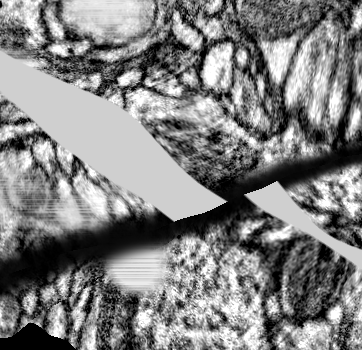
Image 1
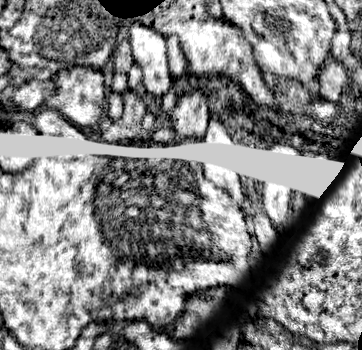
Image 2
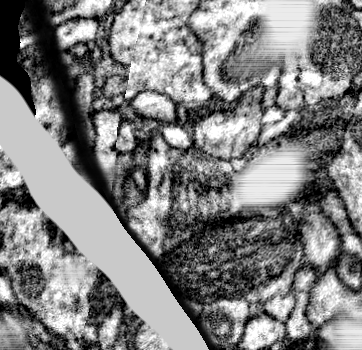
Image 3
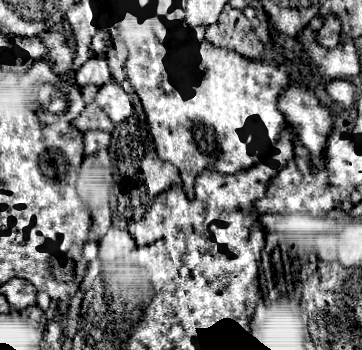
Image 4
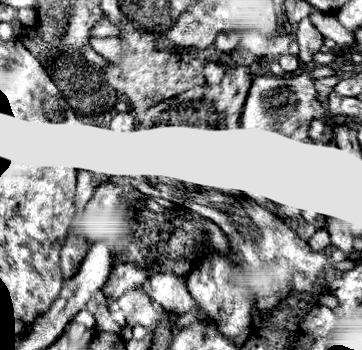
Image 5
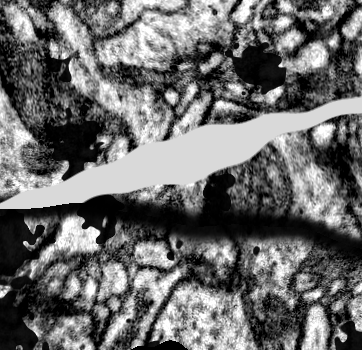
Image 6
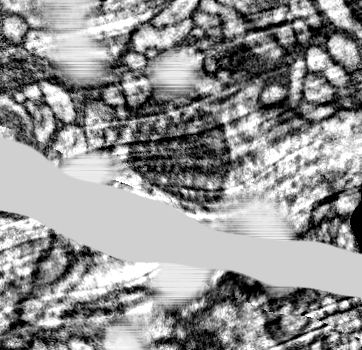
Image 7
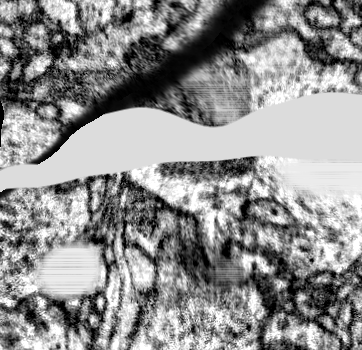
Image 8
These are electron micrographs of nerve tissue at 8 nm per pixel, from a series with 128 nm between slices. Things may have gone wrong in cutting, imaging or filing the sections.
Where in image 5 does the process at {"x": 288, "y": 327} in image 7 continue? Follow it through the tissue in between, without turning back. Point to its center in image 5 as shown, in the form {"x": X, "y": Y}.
{"x": 320, "y": 321}

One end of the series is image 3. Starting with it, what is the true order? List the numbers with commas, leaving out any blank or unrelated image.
3, 5, 6, 7, 2, 8, 1, 4

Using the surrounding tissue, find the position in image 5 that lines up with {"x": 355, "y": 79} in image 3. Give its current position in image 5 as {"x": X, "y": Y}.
{"x": 51, "y": 58}

